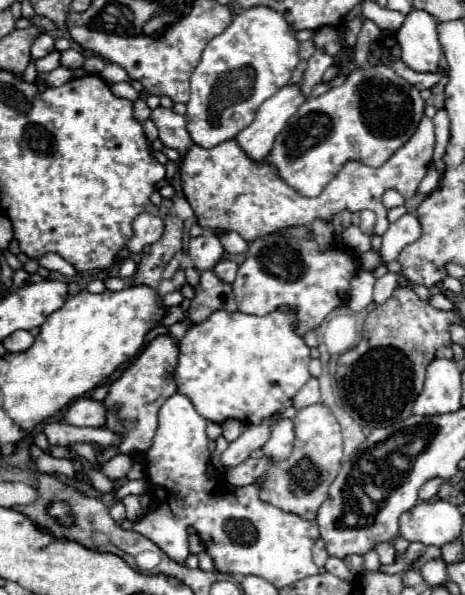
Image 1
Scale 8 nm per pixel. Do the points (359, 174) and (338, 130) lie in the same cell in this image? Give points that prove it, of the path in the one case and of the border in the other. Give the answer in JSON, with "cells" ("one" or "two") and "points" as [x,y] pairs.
{"cells":"two","points":[[310,197],[317,197],[322,193],[346,163],[359,161],[370,167],[381,167],[405,143]]}

